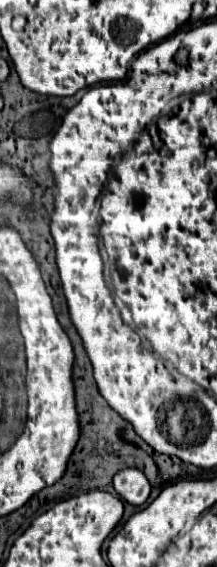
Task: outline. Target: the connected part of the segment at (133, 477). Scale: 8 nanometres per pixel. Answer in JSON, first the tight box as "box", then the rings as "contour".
{"box":[114,468,150,506],"contour":[[[126,468],[116,472],[114,490],[120,494],[122,500],[138,506],[144,504],[150,496],[150,482],[138,468]]]}

